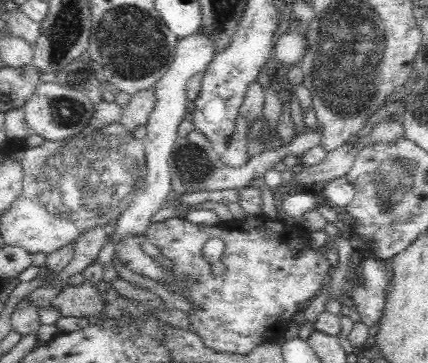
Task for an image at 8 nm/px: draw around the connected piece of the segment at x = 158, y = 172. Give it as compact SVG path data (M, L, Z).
M199 32L179 38L176 49L175 59L171 63L171 67L167 69L167 73L155 85L155 107L151 111L151 116L147 125L147 137L144 139L146 146L146 166L148 167L147 177L145 177L142 189L133 197L131 204L117 218L116 225L111 228L107 227L108 238L107 243L114 246L123 239L123 237L134 237L141 235L144 238L145 231L151 225L151 216L157 213L157 210L165 205L164 200L173 192L171 184L171 174L169 167L169 159L172 156L173 145L178 139L178 126L184 120L185 105L187 105L188 97L186 96L186 81L191 79L193 75L205 71L209 65L209 61L213 59L214 45L211 44L207 35Z

